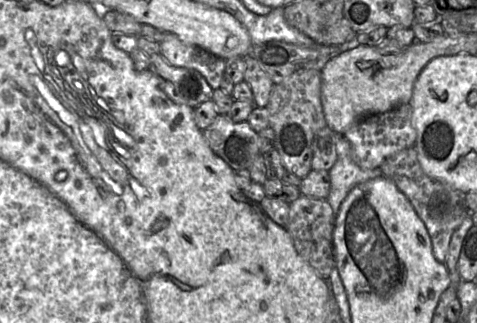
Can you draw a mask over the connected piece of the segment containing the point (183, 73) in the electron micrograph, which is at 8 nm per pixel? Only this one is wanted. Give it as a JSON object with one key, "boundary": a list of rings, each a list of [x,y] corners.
{"boundary":[[[152,54],[149,59],[147,70],[156,76],[159,87],[173,102],[195,108],[211,99],[213,89],[198,71],[175,67],[161,54]]]}

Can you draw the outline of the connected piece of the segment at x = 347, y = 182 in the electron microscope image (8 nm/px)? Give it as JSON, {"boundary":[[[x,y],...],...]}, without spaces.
{"boundary":[[[336,133],[335,146],[337,160],[328,171],[330,176],[330,192],[327,197],[334,214],[337,214],[342,202],[356,185],[382,175],[380,168],[363,169],[353,159],[350,142],[343,134]]]}

